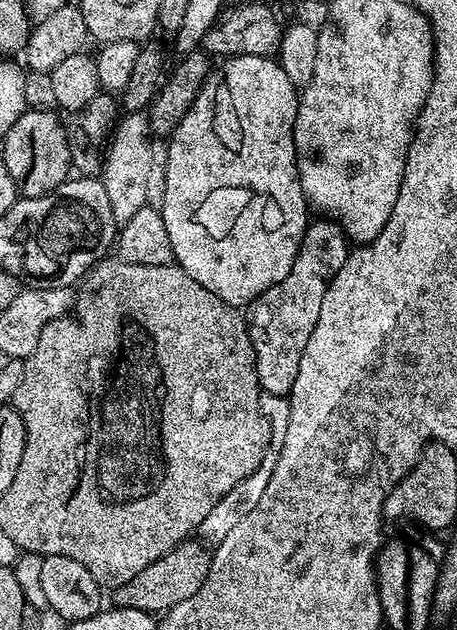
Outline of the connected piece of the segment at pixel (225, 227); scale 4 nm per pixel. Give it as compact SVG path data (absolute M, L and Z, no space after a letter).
M259 55L230 56L224 63L225 74L220 77L217 71L210 72L201 94L195 98L189 113L183 115L180 123L173 128L172 137L168 138L169 158L165 161L165 194L161 197L159 208L163 215L163 223L167 223L167 233L171 235L173 248L173 261L180 265L195 283L203 283L223 303L238 307L248 307L253 300L263 291L275 287L275 283L283 283L287 279L287 271L291 271L291 263L295 263L295 255L301 246L305 229L311 220L311 209L305 200L305 192L301 181L297 178L297 152L295 151L295 119L297 118L298 90L287 79L283 67L272 56L260 57Z

